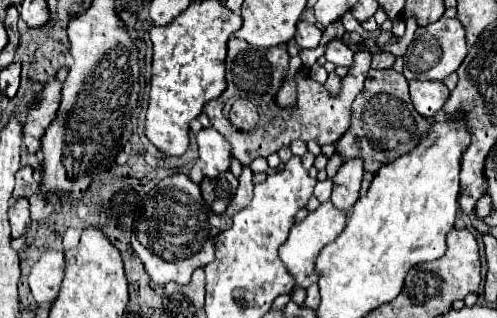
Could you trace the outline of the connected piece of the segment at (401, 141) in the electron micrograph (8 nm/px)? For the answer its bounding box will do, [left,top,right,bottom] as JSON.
[335,68,429,172]

